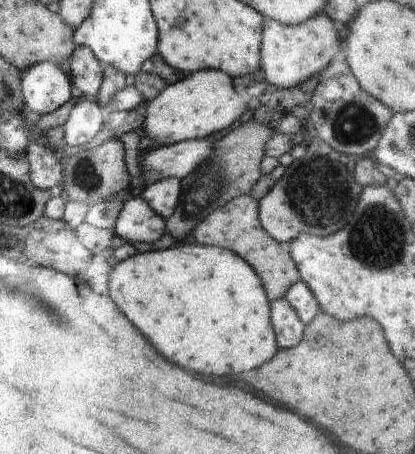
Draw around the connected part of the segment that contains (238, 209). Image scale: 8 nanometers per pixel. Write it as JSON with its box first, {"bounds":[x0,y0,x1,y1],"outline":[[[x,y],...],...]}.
{"bounds":[189,195,300,301],"outline":[[[251,195],[237,196],[209,213],[190,231],[189,239],[204,246],[224,247],[242,257],[260,277],[270,301],[283,298],[289,287],[300,279],[287,246],[273,239],[263,229],[258,214],[258,201]]]}

